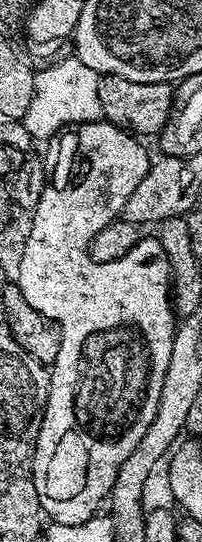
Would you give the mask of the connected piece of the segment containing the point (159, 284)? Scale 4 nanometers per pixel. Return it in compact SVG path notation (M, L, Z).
M105 121L80 123L71 126L61 132L61 139L62 144L59 145L58 152L54 155L54 171L52 167L52 174L49 176L45 189L42 190L42 196L36 205L36 209L32 212L31 219L34 220L30 223L30 232L25 232L24 235L24 242L21 246L22 264L16 282L20 293L24 293L28 305L32 305L32 309L36 309L44 317L54 320L62 330L60 353L56 353L54 362L49 368L50 392L48 393L46 410L42 413L42 424L38 426L38 440L34 450L36 493L40 497L43 512L53 522L63 523L64 525L80 525L81 523L87 523L88 520L99 514L98 506L101 503L103 506L109 500L110 490L116 481L116 473L120 473L120 465L124 465L128 453L132 453L132 449L136 449L137 439L144 437L144 433L148 431L148 422L146 421L140 421L134 427L134 407L141 405L142 391L149 389L150 375L161 377L168 369L168 359L172 357L172 343L176 330L176 312L172 306L170 262L164 253L164 245L160 245L160 241L156 237L150 237L150 239L146 239L146 237L139 238L138 244L129 253L111 263L97 263L97 261L90 258L90 242L96 237L96 233L100 233L100 229L104 229L109 223L113 223L115 219L121 216L128 197L132 197L136 185L140 185L140 181L144 181L144 173L148 173L152 155L149 155L138 144L141 142L131 132L121 131L120 128L114 127L111 123Z

